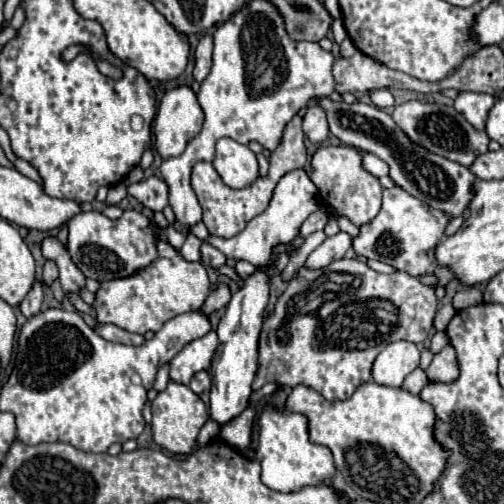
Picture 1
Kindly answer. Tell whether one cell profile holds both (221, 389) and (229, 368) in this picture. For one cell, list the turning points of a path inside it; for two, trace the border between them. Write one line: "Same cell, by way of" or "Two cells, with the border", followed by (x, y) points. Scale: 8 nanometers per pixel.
Same cell, by way of (221, 383), (231, 377)

